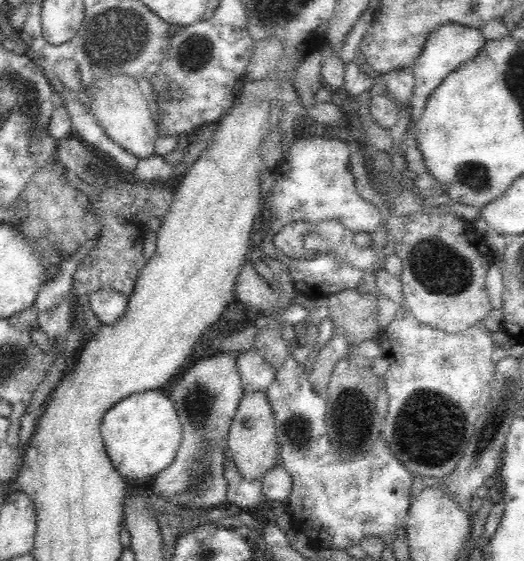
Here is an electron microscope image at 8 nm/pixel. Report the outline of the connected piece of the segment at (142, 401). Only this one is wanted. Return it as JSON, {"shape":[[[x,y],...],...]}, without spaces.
{"shape":[[[147,390],[147,392],[139,392],[123,398],[103,417],[100,431],[103,435],[102,440],[107,457],[111,460],[117,473],[128,484],[145,483],[147,478],[159,475],[159,472],[168,468],[175,461],[178,449],[182,444],[182,424],[178,419],[175,407],[163,392],[157,392],[157,390]]]}

